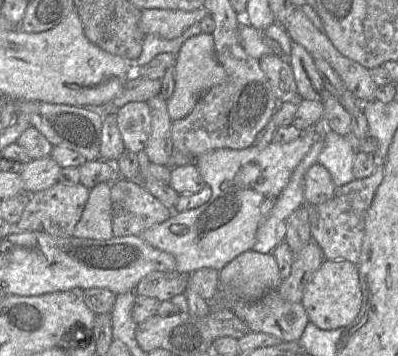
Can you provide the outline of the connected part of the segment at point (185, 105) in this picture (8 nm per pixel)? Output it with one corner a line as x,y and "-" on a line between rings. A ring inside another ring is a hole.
200,33
187,39
176,55
175,89
167,100
168,113
173,121
183,119
194,109
200,96
210,88
223,83
227,74
215,54
212,33

